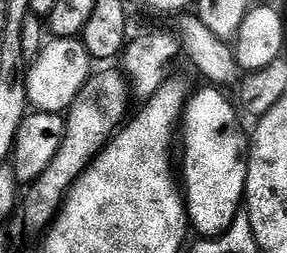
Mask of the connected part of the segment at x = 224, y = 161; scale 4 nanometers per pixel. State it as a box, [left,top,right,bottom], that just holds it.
[183,85,249,237]

